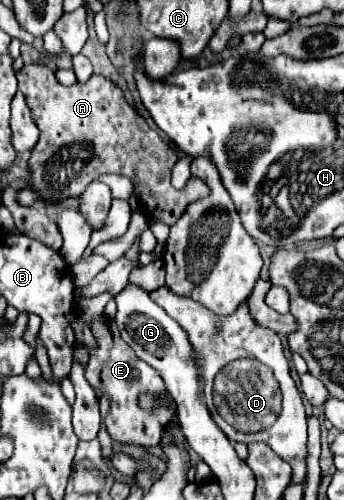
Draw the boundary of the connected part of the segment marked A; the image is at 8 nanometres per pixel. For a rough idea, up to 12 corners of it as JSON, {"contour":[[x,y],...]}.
{"contour":[[16,72],[40,138],[38,198],[80,196],[102,174],[138,178],[142,210],[172,226],[208,194],[172,188],[178,158],[94,74]]}

